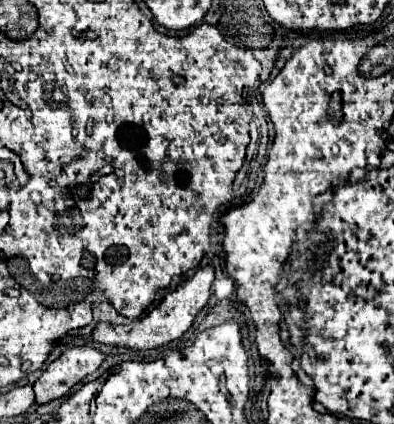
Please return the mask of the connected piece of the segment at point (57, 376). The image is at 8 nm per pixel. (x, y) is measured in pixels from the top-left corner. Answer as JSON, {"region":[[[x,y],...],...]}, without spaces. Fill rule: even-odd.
{"region":[[[70,347],[48,365],[42,377],[34,383],[36,403],[48,403],[66,395],[86,375],[94,373],[104,361],[104,355],[94,347]]]}

